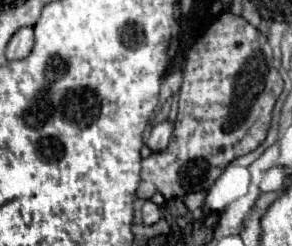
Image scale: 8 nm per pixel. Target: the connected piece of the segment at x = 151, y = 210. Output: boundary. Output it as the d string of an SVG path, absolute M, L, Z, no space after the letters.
M147 200L145 204L143 204L143 224L155 224L159 218L161 218L161 210L159 210L159 206L155 206L151 200Z

